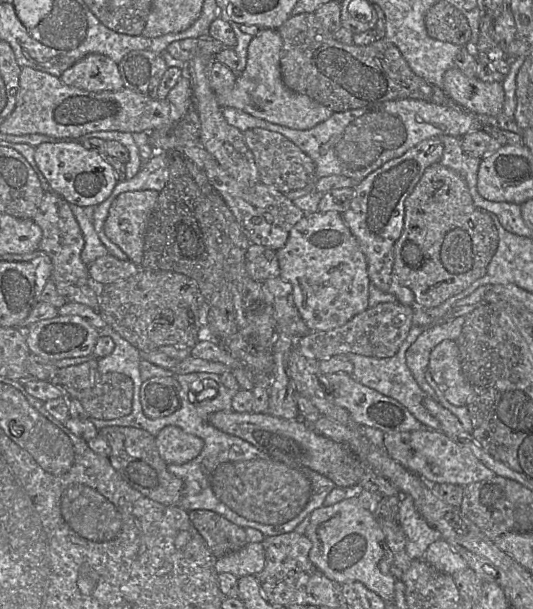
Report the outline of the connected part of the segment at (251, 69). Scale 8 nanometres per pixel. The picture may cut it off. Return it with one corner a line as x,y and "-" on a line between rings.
264,29
253,37
248,45
247,61
244,71
236,76
235,84
225,93
217,93
217,102
221,108
233,107
256,118
296,130
308,130
327,120
333,112
311,98
290,91
283,83
280,72
280,53
282,39
277,29

